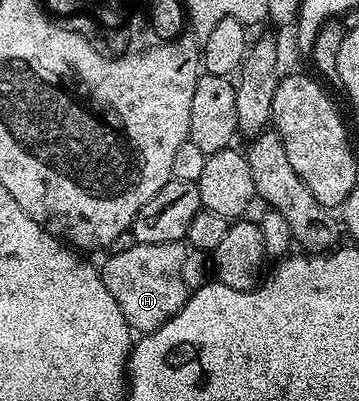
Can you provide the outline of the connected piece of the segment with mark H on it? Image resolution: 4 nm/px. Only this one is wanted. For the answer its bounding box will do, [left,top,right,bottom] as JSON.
[101,242,189,334]

